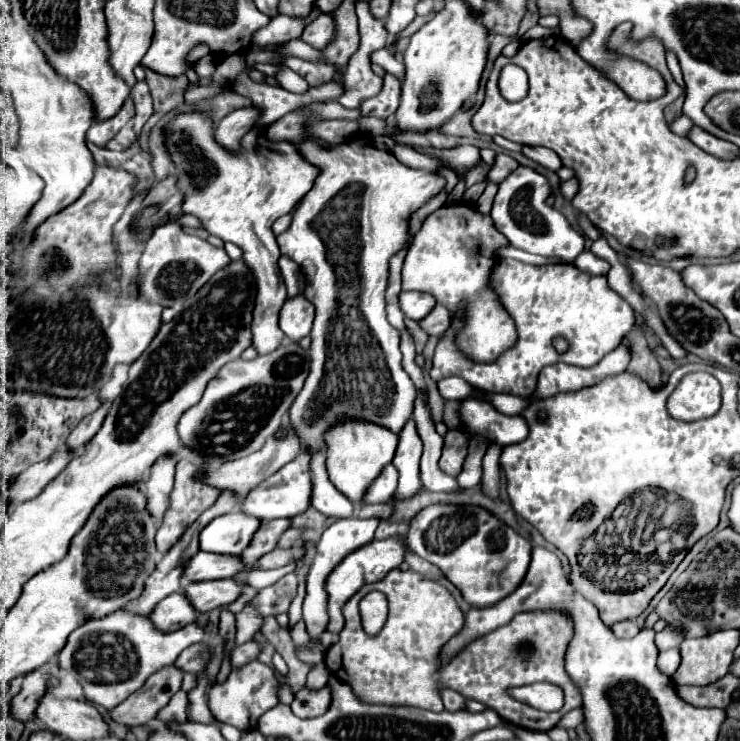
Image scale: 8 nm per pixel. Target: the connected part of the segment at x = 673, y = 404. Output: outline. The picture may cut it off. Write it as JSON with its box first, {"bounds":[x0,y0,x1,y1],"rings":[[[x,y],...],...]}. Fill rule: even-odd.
{"bounds":[667,373,721,421],"rings":[[[689,373],[667,401],[669,415],[681,421],[697,421],[717,413],[721,405],[719,381],[709,373]]]}

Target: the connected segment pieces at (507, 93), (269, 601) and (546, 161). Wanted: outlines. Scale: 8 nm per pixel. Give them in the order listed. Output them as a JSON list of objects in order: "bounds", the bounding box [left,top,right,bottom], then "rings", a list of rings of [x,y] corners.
[{"bounds":[499,63,527,101],"rings":[[[509,63],[499,75],[499,91],[507,101],[521,101],[527,95],[527,73]]]},{"bounds":[251,573,297,615],"rings":[[[289,573],[285,577],[281,577],[275,585],[265,587],[257,593],[257,597],[251,601],[251,605],[263,615],[279,615],[279,613],[287,613],[291,599],[297,595],[297,577],[295,573]]]},{"bounds":[521,147,561,171],"rings":[[[523,147],[521,153],[525,157],[529,157],[529,159],[533,159],[535,163],[551,169],[551,171],[557,171],[561,167],[559,155],[555,151],[551,151],[551,149],[547,149],[547,147]]]}]

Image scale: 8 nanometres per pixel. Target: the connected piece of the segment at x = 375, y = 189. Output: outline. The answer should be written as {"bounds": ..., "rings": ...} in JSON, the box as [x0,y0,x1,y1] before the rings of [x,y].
{"bounds":[277,141,445,451],"rings":[[[305,141],[299,145],[299,149],[309,157],[309,161],[313,161],[313,165],[323,167],[323,173],[317,177],[313,189],[305,193],[305,197],[293,209],[291,227],[277,235],[277,243],[281,253],[291,257],[303,269],[303,295],[315,305],[315,323],[309,347],[311,373],[289,411],[289,423],[297,431],[301,443],[315,451],[325,447],[325,429],[337,423],[341,417],[361,417],[399,433],[413,413],[417,389],[401,365],[403,355],[399,351],[399,331],[391,327],[385,317],[383,295],[387,287],[389,259],[403,249],[409,239],[409,215],[429,197],[437,195],[445,187],[445,179],[437,173],[409,169],[399,163],[392,153],[374,146],[372,148],[371,145],[364,146],[364,153],[347,145],[323,147],[321,151],[319,145]]]}

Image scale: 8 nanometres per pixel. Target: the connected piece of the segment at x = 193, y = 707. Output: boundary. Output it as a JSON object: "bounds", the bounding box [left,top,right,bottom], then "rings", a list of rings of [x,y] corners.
{"bounds":[189,673,213,723],"rings":[[[205,673],[199,675],[199,685],[189,693],[189,717],[197,723],[213,723],[213,715],[207,707],[207,699],[205,699],[205,687],[207,687],[207,679]]]}

